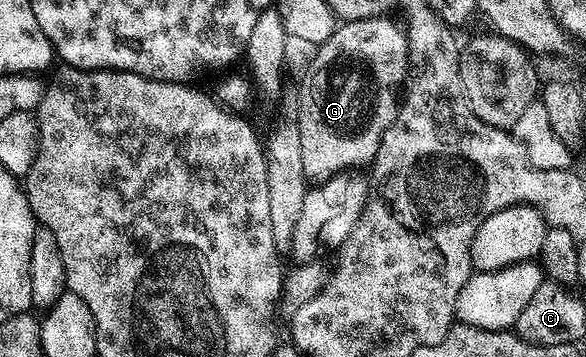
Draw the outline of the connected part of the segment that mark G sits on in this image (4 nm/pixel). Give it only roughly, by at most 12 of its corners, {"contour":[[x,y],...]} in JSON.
{"contour":[[335,25],[298,86],[300,164],[369,167],[400,109],[406,32]]}

